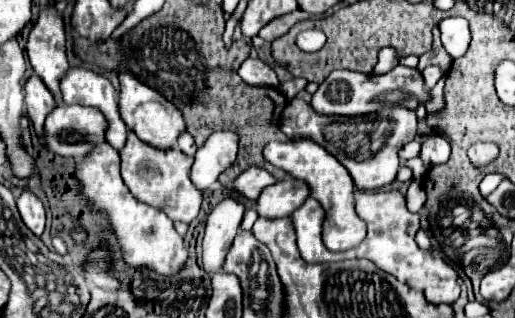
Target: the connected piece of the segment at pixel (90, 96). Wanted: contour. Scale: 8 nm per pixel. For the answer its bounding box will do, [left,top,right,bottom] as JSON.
[60,68,128,150]

